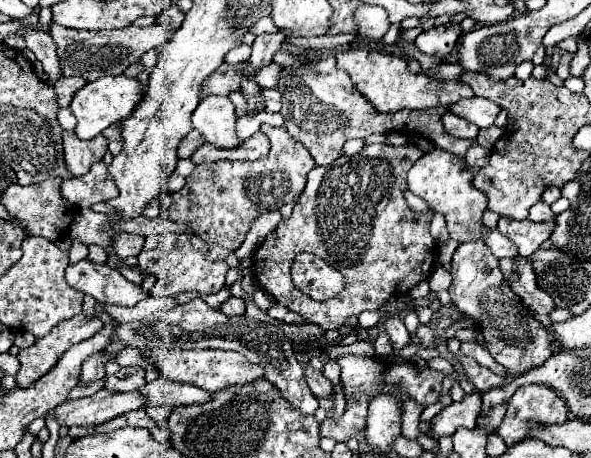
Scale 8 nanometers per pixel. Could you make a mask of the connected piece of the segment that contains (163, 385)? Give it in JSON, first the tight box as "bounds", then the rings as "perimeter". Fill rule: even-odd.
{"bounds":[140,379,212,407],"perimeter":[[[158,379],[154,383],[146,383],[140,393],[146,393],[146,407],[156,407],[156,405],[200,405],[212,399],[212,395],[196,385],[186,385],[186,383],[176,383],[170,379]]]}

